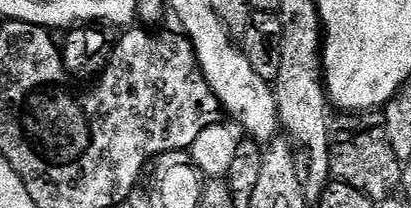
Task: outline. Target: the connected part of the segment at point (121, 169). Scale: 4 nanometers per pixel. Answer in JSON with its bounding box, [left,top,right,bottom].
[75,28,221,188]

